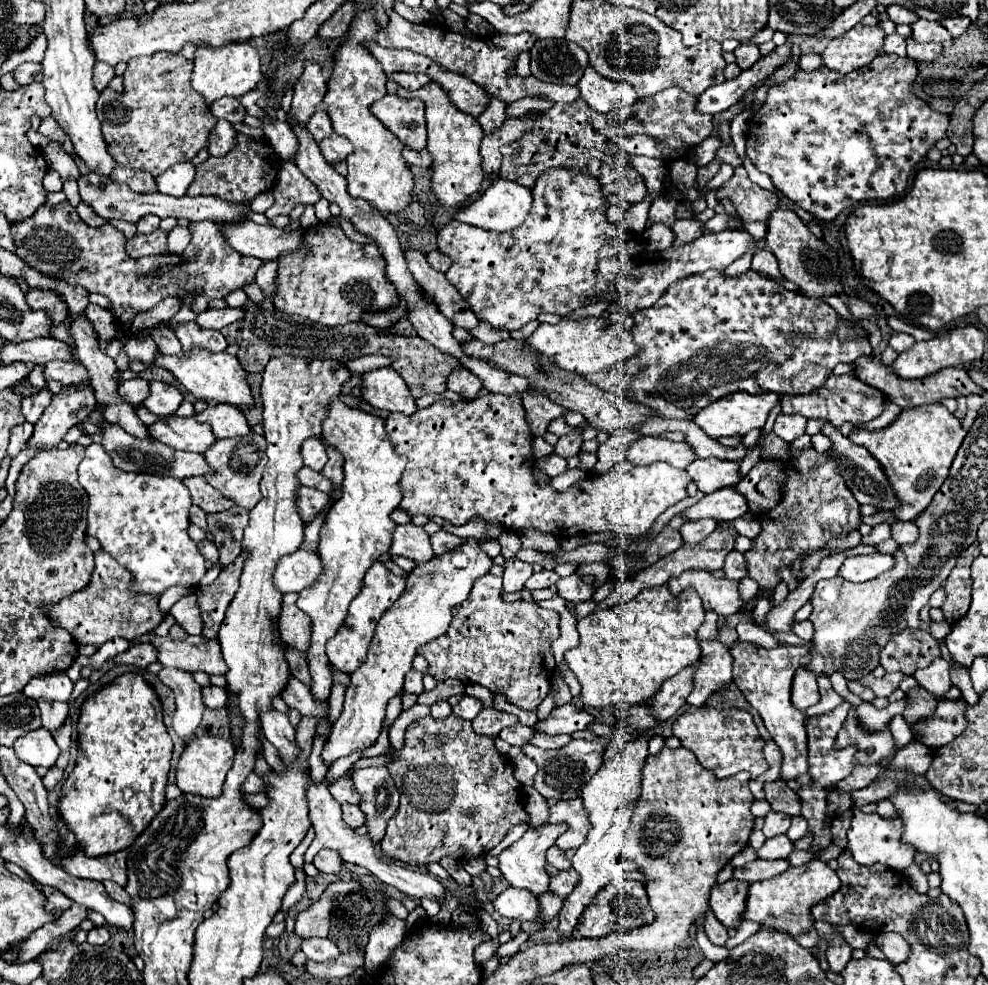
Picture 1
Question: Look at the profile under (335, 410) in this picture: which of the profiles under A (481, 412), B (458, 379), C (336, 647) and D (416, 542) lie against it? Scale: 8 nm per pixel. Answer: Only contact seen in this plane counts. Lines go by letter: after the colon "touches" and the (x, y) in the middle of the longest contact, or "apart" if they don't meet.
A: touches (399, 455)
B: apart
C: touches (347, 613)
D: touches (391, 538)

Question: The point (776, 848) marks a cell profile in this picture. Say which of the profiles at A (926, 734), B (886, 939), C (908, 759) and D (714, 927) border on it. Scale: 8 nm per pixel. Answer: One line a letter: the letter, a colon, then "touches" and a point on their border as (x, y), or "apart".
A: apart
B: apart
C: apart
D: apart

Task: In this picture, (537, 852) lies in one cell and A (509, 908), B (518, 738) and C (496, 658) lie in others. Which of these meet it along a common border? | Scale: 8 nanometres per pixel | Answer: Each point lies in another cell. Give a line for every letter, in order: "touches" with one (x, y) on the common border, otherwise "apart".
A: touches (525, 889)
B: apart
C: apart

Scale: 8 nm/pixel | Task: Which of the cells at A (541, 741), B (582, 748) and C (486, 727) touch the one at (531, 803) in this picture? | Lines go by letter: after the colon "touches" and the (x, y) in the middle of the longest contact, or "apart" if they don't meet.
A: apart
B: touches (541, 794)
C: apart

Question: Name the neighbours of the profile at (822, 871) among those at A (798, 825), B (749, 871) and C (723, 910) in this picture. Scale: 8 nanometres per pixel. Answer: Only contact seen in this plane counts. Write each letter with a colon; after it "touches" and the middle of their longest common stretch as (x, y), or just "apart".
A: apart
B: touches (771, 877)
C: touches (744, 902)

